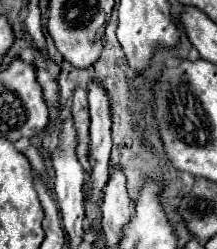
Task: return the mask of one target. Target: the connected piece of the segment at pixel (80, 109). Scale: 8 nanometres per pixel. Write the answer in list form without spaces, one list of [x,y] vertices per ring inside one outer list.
[[[75,89],[71,97],[71,117],[77,131],[77,159],[85,171],[89,171],[87,149],[89,149],[89,113],[87,113],[87,91]]]

